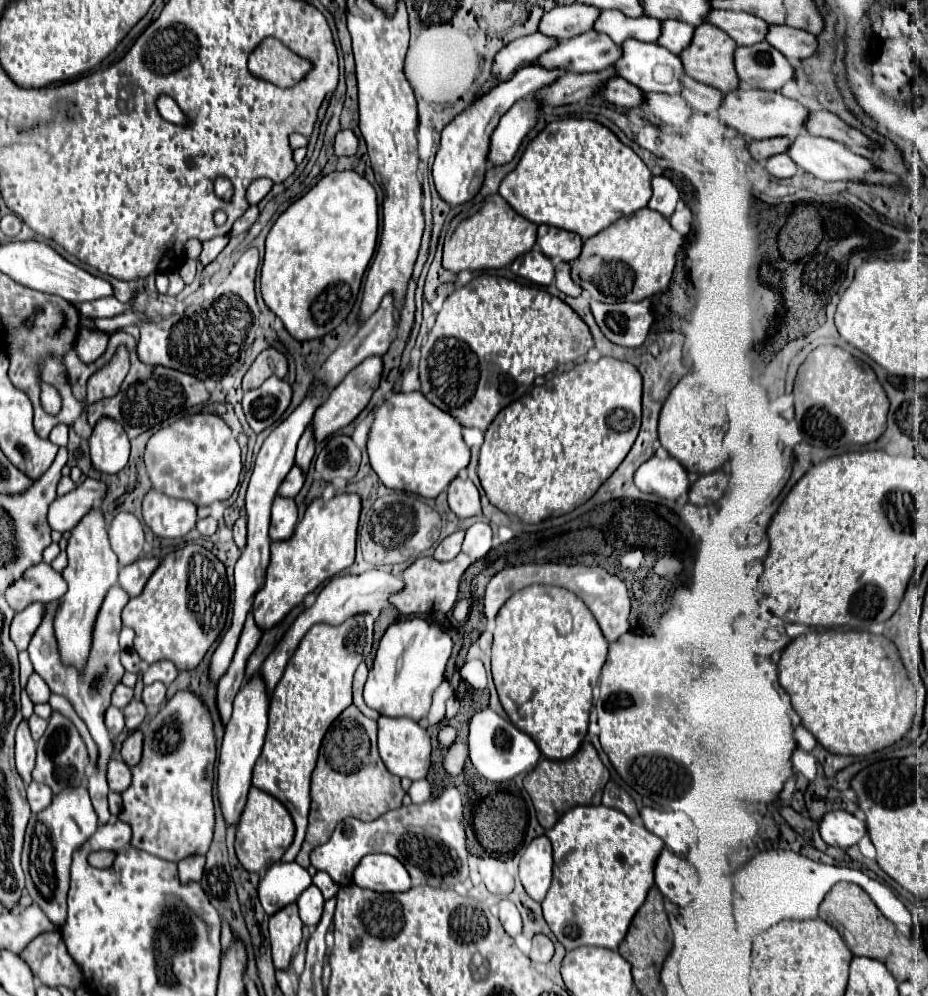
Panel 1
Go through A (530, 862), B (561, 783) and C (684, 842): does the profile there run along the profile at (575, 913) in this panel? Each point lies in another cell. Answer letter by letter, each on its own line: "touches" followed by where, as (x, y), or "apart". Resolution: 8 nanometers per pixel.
A: touches (552, 865)
B: touches (569, 809)
C: touches (650, 831)

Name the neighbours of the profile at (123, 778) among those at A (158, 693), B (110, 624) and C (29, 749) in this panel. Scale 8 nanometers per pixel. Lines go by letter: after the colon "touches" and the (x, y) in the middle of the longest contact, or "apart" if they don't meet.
A: apart
B: touches (105, 776)
C: apart

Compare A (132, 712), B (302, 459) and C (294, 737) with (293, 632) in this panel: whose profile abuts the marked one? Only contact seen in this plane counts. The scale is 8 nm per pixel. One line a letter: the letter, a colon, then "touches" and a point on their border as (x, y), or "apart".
A: apart
B: apart
C: touches (307, 631)

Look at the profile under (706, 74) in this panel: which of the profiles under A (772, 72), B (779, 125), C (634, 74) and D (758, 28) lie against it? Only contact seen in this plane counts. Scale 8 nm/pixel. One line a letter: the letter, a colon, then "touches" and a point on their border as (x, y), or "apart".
A: touches (734, 67)
B: touches (733, 90)
C: touches (683, 64)
D: touches (723, 31)

